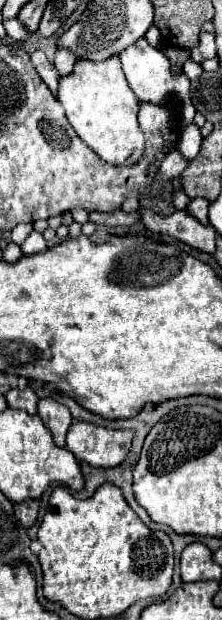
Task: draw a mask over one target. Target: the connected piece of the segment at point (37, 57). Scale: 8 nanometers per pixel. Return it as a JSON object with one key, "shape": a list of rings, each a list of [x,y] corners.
{"shape":[[[34,51],[32,55],[30,55],[30,59],[32,59],[32,65],[34,65],[34,69],[38,71],[38,75],[44,79],[44,83],[50,87],[50,91],[52,93],[56,93],[56,87],[58,87],[58,71],[54,69],[54,65],[46,59],[46,55],[42,53],[42,51]]]}

